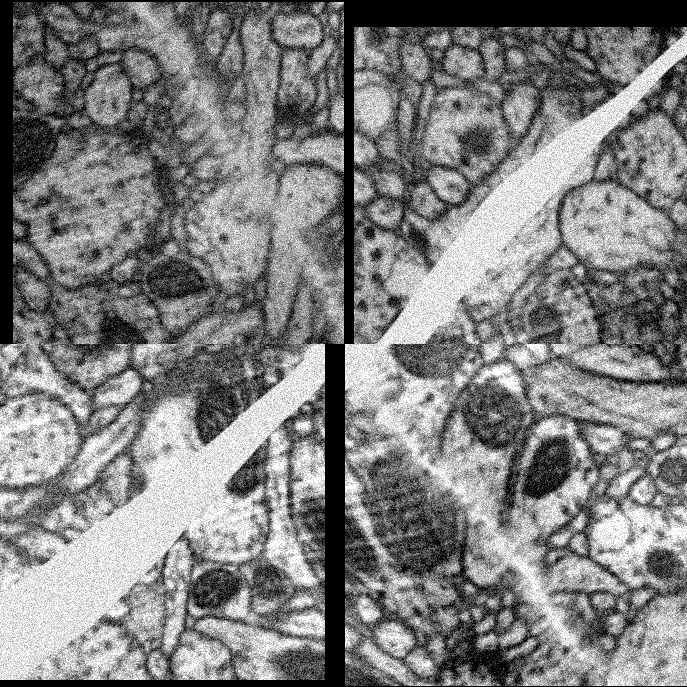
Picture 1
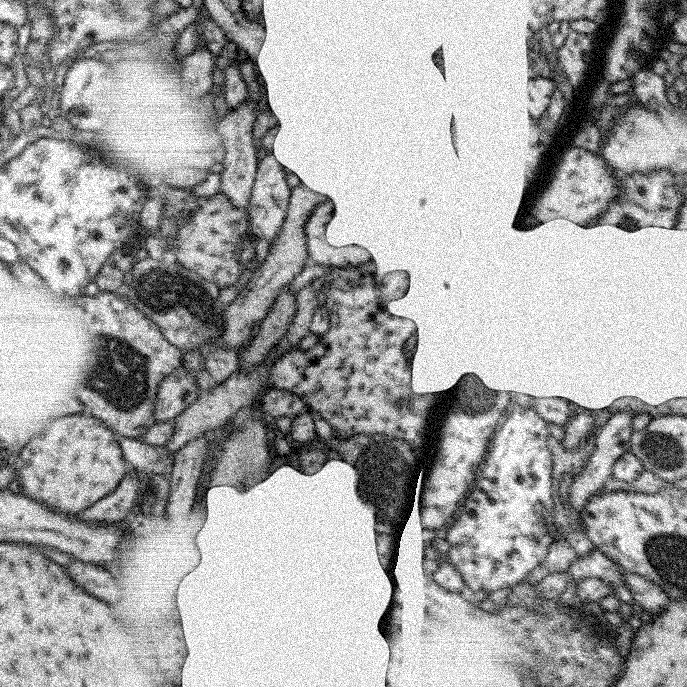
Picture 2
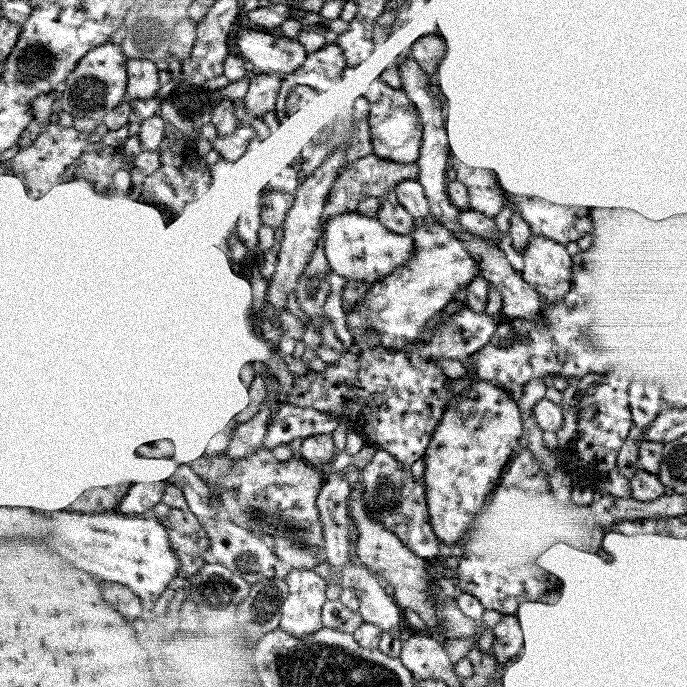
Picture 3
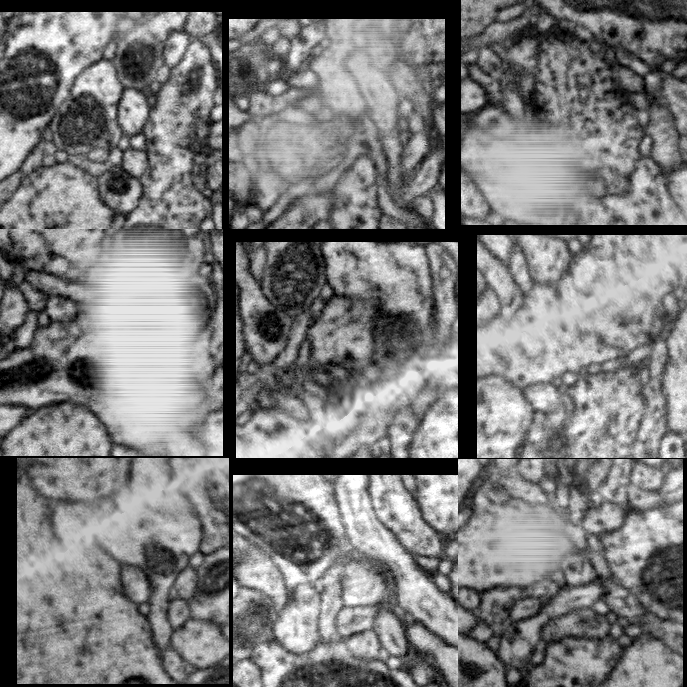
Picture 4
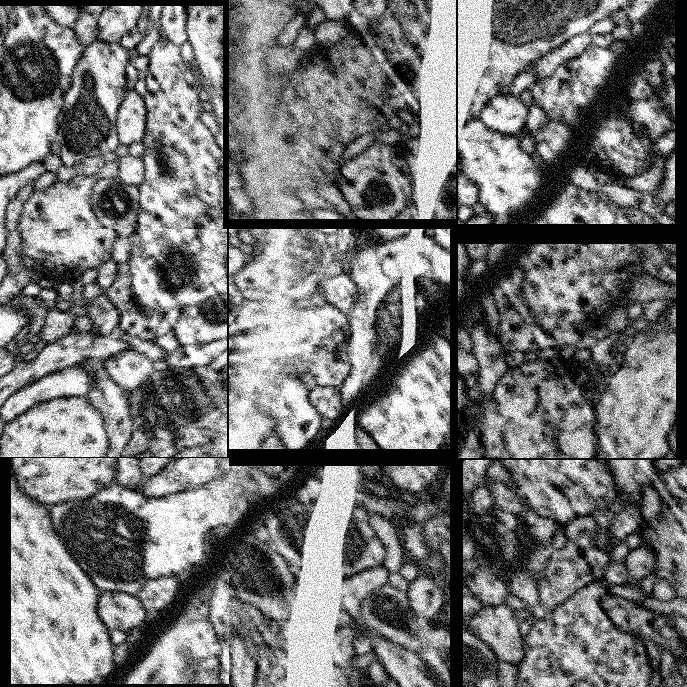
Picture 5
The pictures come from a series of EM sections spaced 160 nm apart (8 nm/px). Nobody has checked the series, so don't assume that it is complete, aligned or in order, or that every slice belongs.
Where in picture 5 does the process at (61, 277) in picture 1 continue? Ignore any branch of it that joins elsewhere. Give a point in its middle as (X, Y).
(64, 230)

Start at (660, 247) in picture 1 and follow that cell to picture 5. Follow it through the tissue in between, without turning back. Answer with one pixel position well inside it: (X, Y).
(511, 186)

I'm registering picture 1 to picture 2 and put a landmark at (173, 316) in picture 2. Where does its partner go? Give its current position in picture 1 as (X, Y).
(182, 307)

